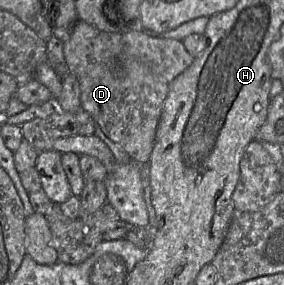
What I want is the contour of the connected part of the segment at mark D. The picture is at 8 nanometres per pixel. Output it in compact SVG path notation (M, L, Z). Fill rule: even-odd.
M83 21L75 25L63 47L68 73L76 76L79 82L81 108L93 118L103 134L120 145L133 161L147 164L169 84L153 75L141 62L133 62L126 77L114 76L111 61L122 49L122 33L105 32Z

